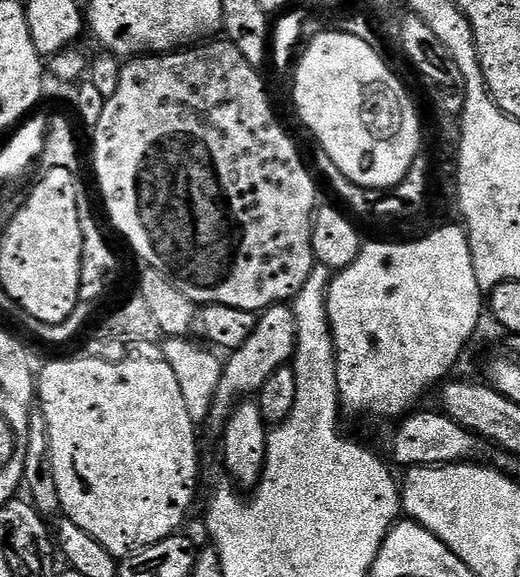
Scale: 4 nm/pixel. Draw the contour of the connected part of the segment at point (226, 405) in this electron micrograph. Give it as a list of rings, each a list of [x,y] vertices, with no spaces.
[[[275,304],[259,313],[256,329],[240,348],[231,353],[229,360],[223,361],[221,382],[218,384],[216,397],[213,400],[211,419],[227,421],[232,409],[251,394],[259,393],[266,378],[274,370],[285,367],[293,359],[296,350],[296,319],[288,304]]]

